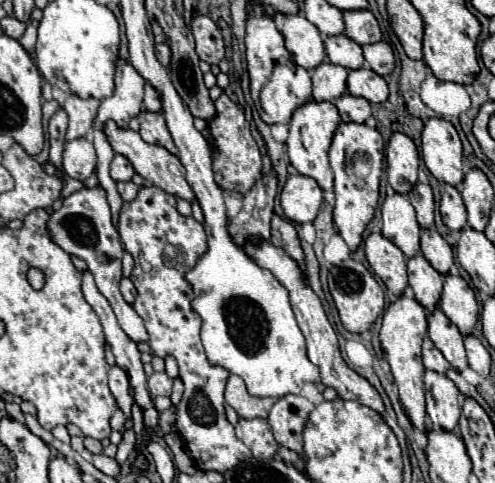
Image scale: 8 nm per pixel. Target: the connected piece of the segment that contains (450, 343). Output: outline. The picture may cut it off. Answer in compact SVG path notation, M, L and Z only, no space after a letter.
M436 309L432 315L428 315L428 337L436 345L436 349L444 355L444 359L450 363L454 371L464 371L468 367L466 351L464 351L464 339L456 325L444 317L440 309Z

